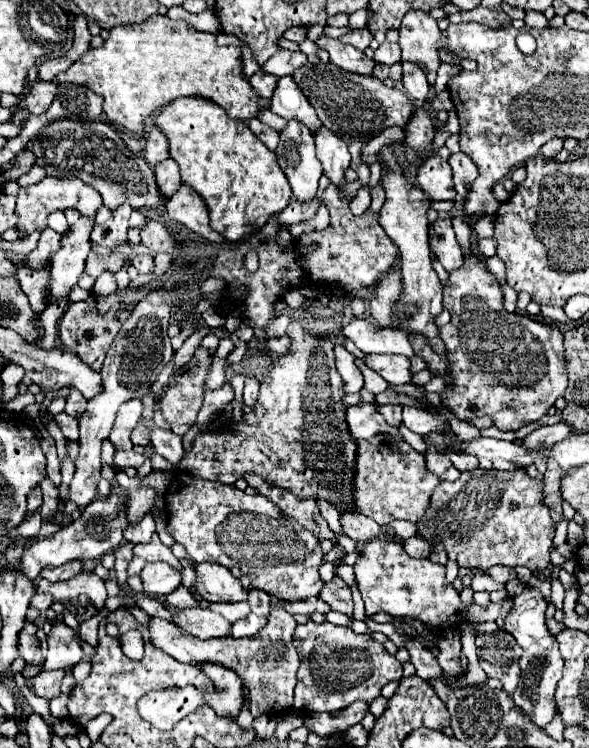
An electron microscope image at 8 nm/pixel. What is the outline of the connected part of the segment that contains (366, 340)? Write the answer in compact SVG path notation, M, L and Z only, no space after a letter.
M354 318L350 324L342 326L342 334L348 340L352 340L356 348L360 348L366 356L368 354L400 354L411 358L415 355L405 332L396 332L394 328L378 328L370 320L364 320L364 318Z

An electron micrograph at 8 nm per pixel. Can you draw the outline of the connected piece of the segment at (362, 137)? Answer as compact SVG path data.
M308 62L294 72L294 80L302 88L310 104L316 108L320 122L326 128L332 128L332 132L336 132L336 136L340 136L348 144L350 154L354 158L352 168L358 172L366 168L360 160L360 150L364 142L368 142L370 138L374 138L376 134L380 134L380 130L388 126L406 128L408 120L416 112L414 102L404 92L396 88L388 88L384 82L380 82L374 76L360 76L360 74L344 72L336 68L332 62L328 64Z

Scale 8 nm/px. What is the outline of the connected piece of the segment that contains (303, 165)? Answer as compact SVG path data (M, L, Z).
M288 120L288 126L280 132L276 156L282 172L292 186L294 198L300 202L312 200L318 190L322 164L316 158L310 128L300 120Z

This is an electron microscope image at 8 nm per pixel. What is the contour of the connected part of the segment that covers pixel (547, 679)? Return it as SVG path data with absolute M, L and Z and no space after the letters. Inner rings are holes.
M530 588L530 590L514 596L514 606L504 620L504 630L508 630L516 638L520 648L524 650L520 656L522 676L520 676L518 688L512 694L512 700L524 714L530 714L532 722L540 728L546 728L546 724L556 716L554 690L556 690L558 680L562 678L562 668L564 668L564 660L560 656L556 638L546 628L544 610L546 610L546 602L544 602L540 590Z

